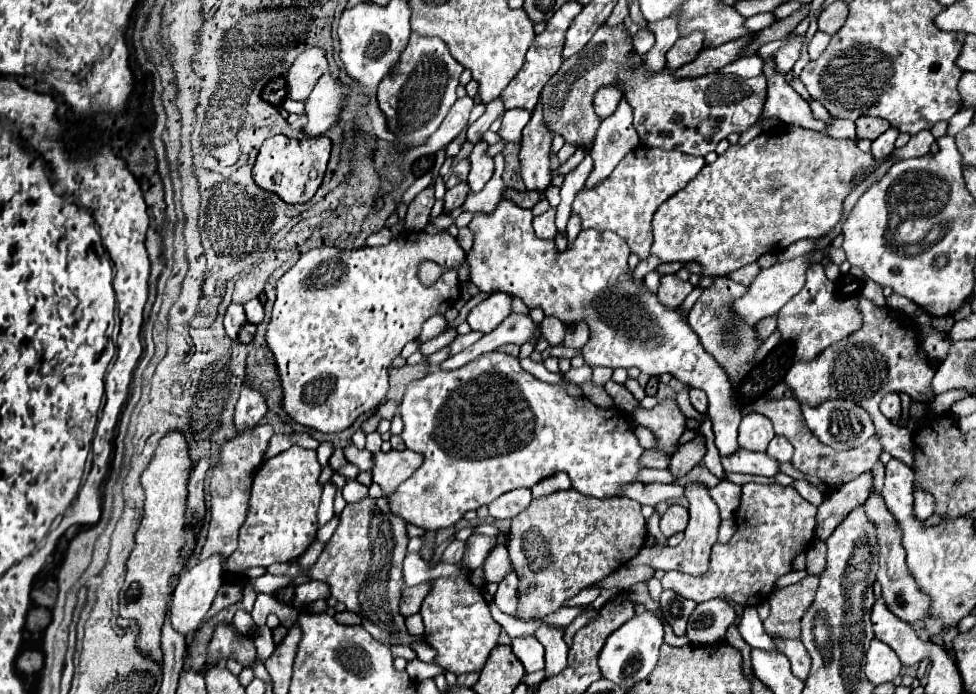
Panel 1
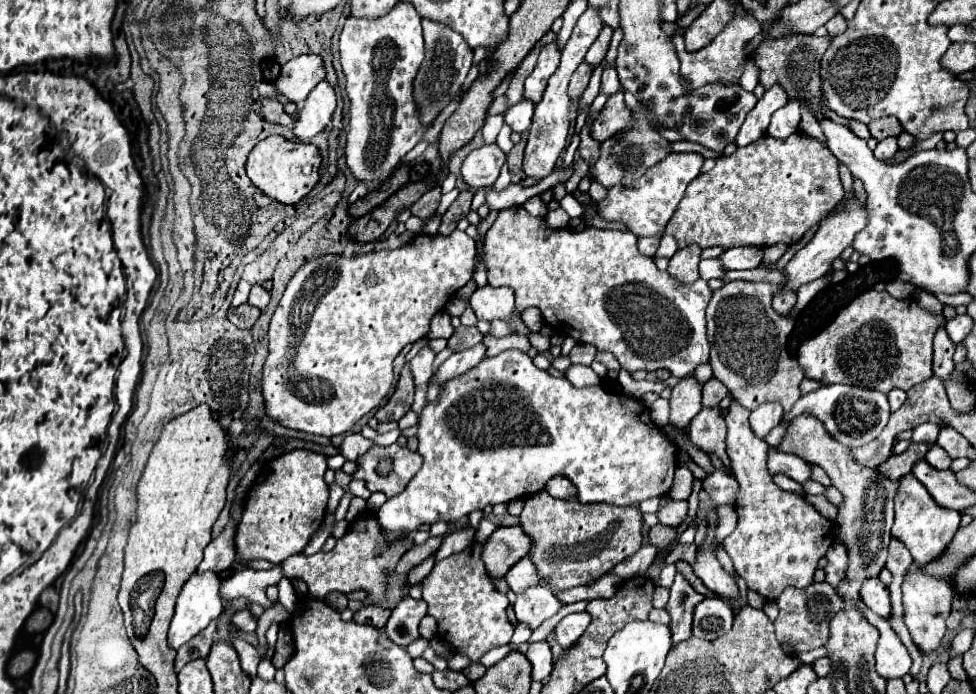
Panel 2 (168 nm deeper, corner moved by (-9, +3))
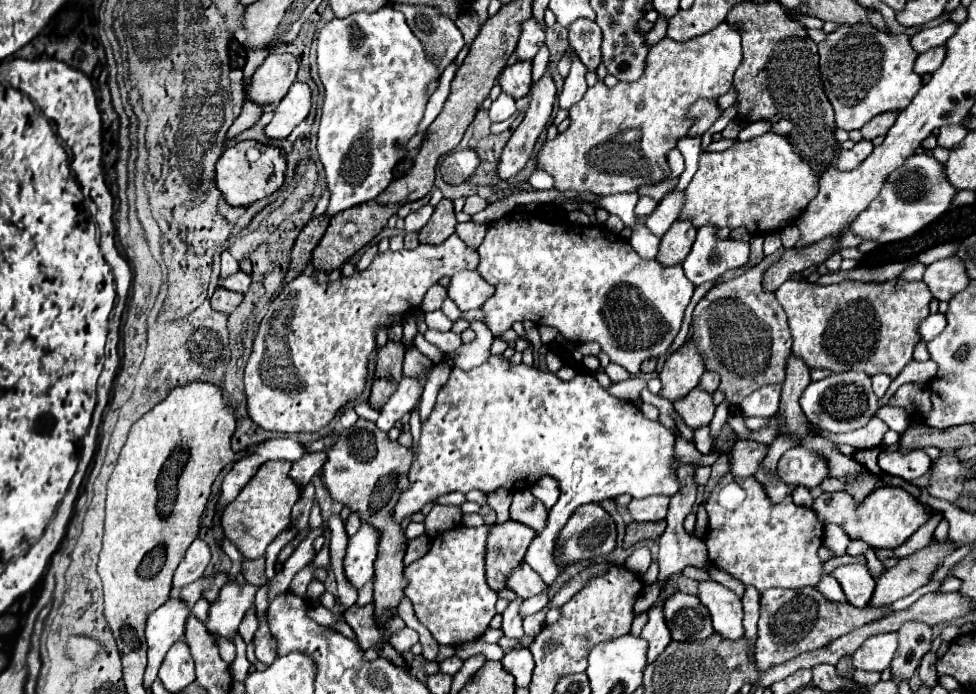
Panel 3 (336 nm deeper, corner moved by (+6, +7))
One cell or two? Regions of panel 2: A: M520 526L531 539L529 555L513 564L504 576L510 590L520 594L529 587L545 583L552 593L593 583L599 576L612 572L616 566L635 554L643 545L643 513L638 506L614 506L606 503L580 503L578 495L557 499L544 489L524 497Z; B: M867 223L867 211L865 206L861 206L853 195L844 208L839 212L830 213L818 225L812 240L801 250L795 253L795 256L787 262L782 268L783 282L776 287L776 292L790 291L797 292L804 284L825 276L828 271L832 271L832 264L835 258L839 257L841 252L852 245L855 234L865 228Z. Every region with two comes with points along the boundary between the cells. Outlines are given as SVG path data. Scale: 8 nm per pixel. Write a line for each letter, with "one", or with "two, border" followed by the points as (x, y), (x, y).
A: two, border (527, 557), (535, 569), (544, 582)
B: one

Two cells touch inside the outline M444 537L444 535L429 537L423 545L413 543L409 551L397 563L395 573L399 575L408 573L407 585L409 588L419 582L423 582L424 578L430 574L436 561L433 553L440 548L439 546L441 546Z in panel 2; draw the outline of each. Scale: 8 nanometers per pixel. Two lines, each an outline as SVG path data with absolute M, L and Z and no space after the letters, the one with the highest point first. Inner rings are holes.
M444 535L433 538L429 537L423 545L416 545L413 543L409 551L405 553L400 562L397 563L395 573L399 575L408 573L410 569L413 569L417 564L423 562L425 558L432 556L433 553L440 548L439 546L441 546L444 537Z
M433 554L429 558L425 558L423 562L420 562L413 569L410 569L410 571L408 571L407 585L409 588L414 586L415 584L418 584L419 582L423 582L424 578L426 578L430 574L432 568L434 568L436 561L434 558L435 556Z

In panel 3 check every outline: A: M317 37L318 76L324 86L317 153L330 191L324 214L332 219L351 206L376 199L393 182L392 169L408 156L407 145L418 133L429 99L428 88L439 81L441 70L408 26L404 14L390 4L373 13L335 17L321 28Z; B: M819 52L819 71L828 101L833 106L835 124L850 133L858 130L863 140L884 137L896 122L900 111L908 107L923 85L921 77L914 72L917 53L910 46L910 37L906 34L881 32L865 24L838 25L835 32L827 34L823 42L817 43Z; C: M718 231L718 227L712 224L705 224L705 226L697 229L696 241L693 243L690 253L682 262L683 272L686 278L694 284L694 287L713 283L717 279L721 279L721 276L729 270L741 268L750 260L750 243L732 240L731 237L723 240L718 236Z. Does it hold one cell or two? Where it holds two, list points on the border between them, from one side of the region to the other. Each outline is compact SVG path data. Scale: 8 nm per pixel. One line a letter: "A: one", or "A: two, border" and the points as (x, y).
A: one
B: two, border (899, 111), (891, 110), (879, 113), (858, 130)
C: one

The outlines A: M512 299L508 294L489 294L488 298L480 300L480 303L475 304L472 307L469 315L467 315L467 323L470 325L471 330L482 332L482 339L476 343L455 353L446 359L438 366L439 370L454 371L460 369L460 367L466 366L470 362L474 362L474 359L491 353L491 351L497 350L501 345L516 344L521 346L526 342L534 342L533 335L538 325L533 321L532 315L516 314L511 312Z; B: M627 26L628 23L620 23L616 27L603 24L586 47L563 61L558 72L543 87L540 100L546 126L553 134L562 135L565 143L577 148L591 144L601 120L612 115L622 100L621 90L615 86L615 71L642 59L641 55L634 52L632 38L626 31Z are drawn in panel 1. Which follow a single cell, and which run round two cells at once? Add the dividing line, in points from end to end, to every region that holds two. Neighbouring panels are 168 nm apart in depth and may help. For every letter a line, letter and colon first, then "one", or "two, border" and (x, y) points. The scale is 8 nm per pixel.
A: two, border (511, 312), (489, 333), (483, 334)
B: two, border (614, 84), (600, 86), (593, 93), (593, 111), (601, 119)

